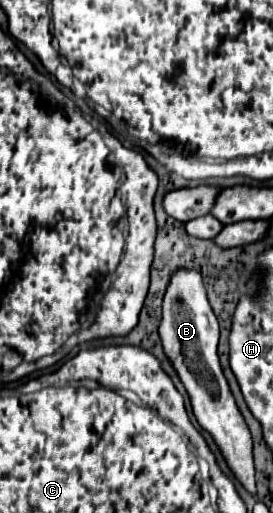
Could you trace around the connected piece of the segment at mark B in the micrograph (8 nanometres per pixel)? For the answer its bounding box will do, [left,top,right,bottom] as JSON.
[160,270,256,494]

